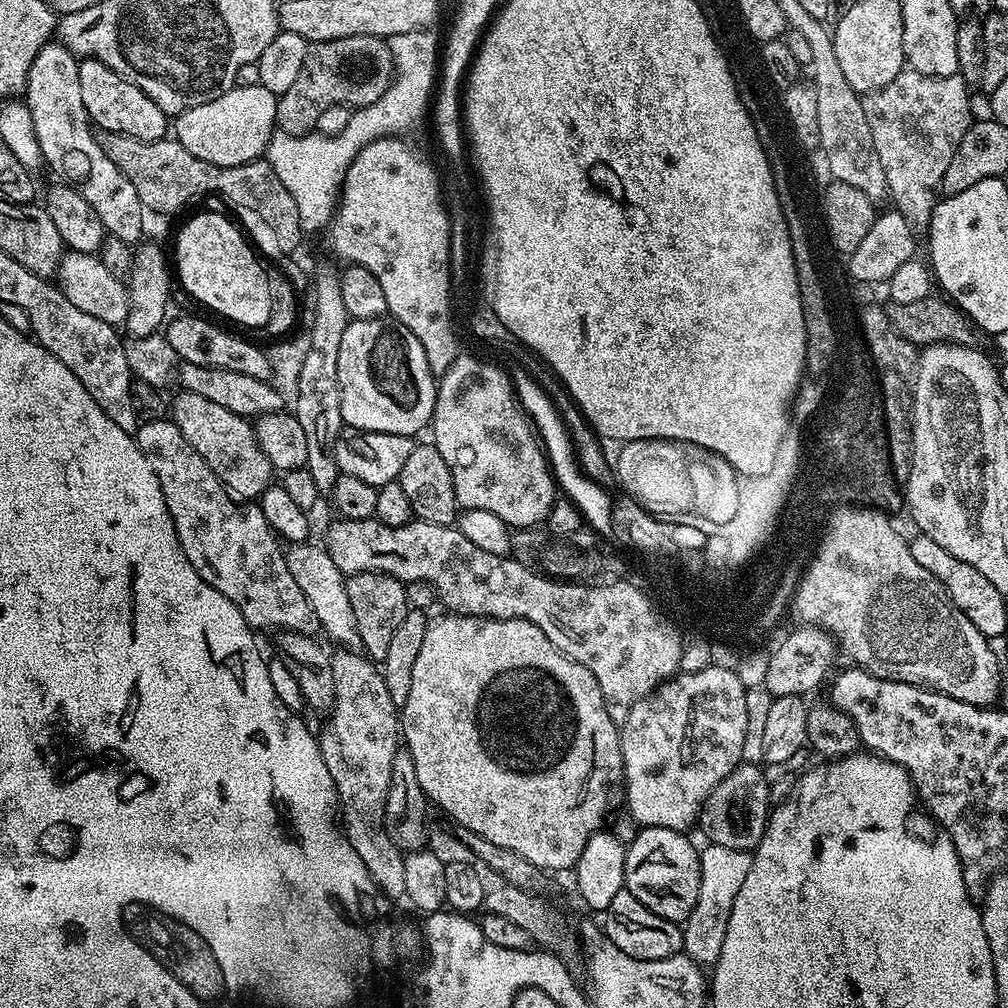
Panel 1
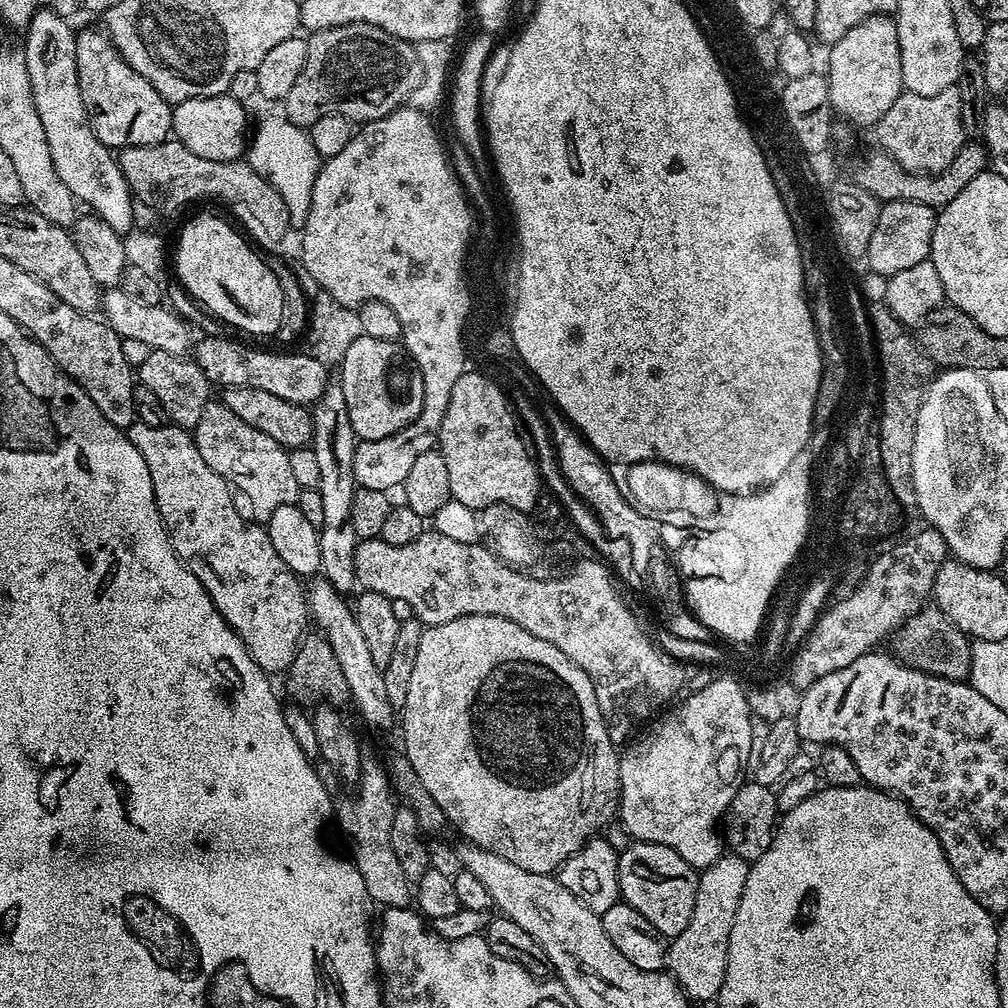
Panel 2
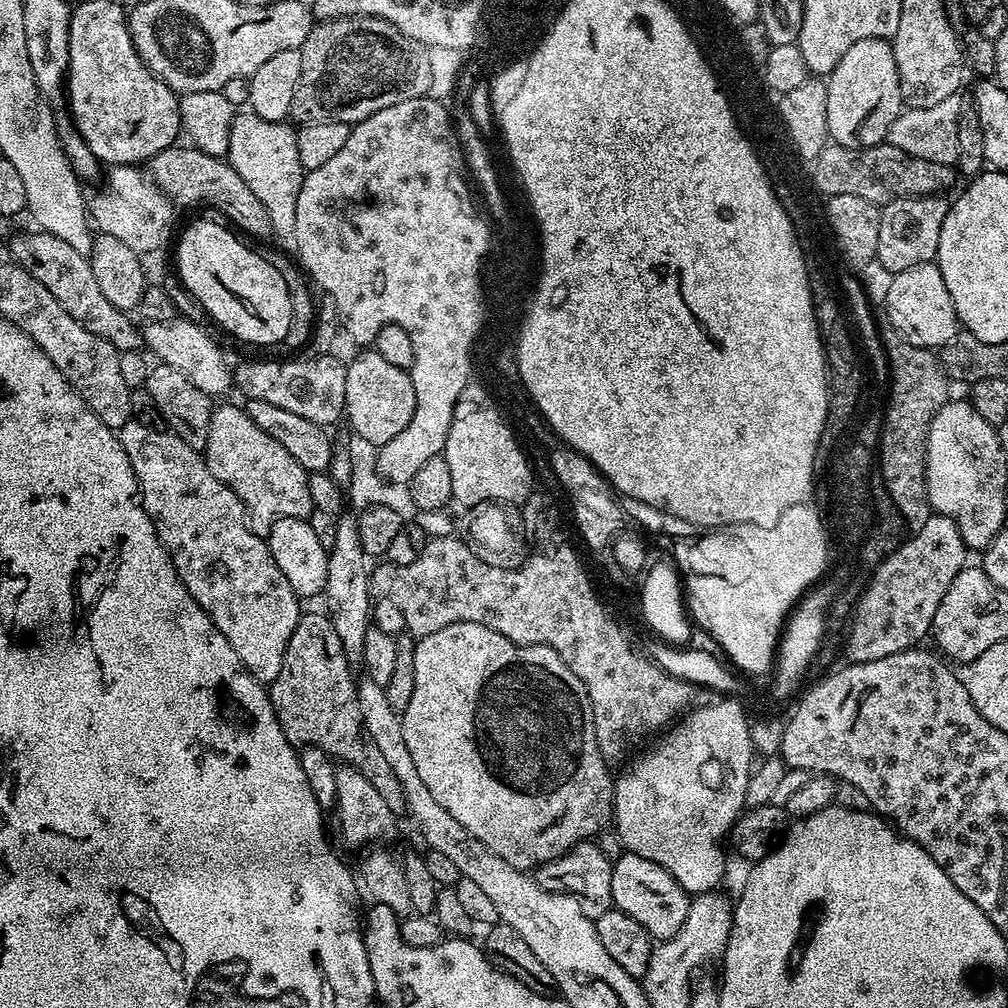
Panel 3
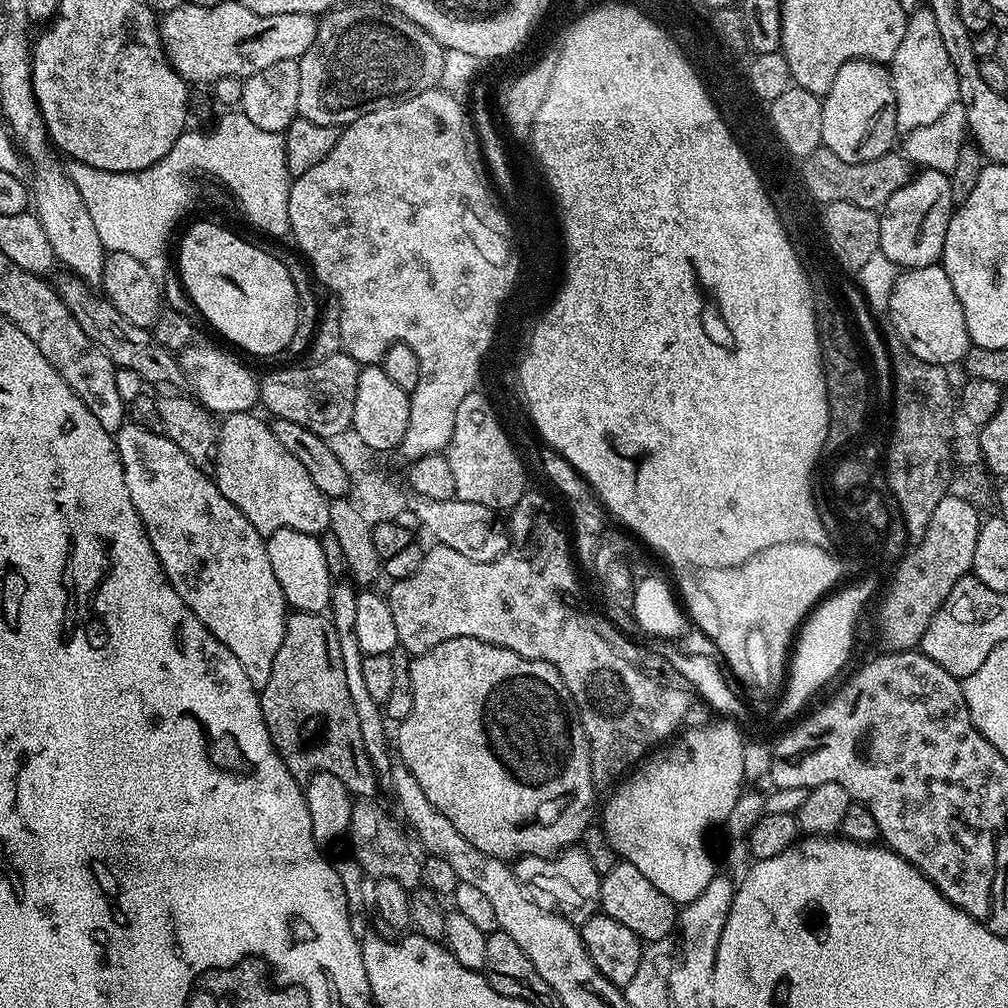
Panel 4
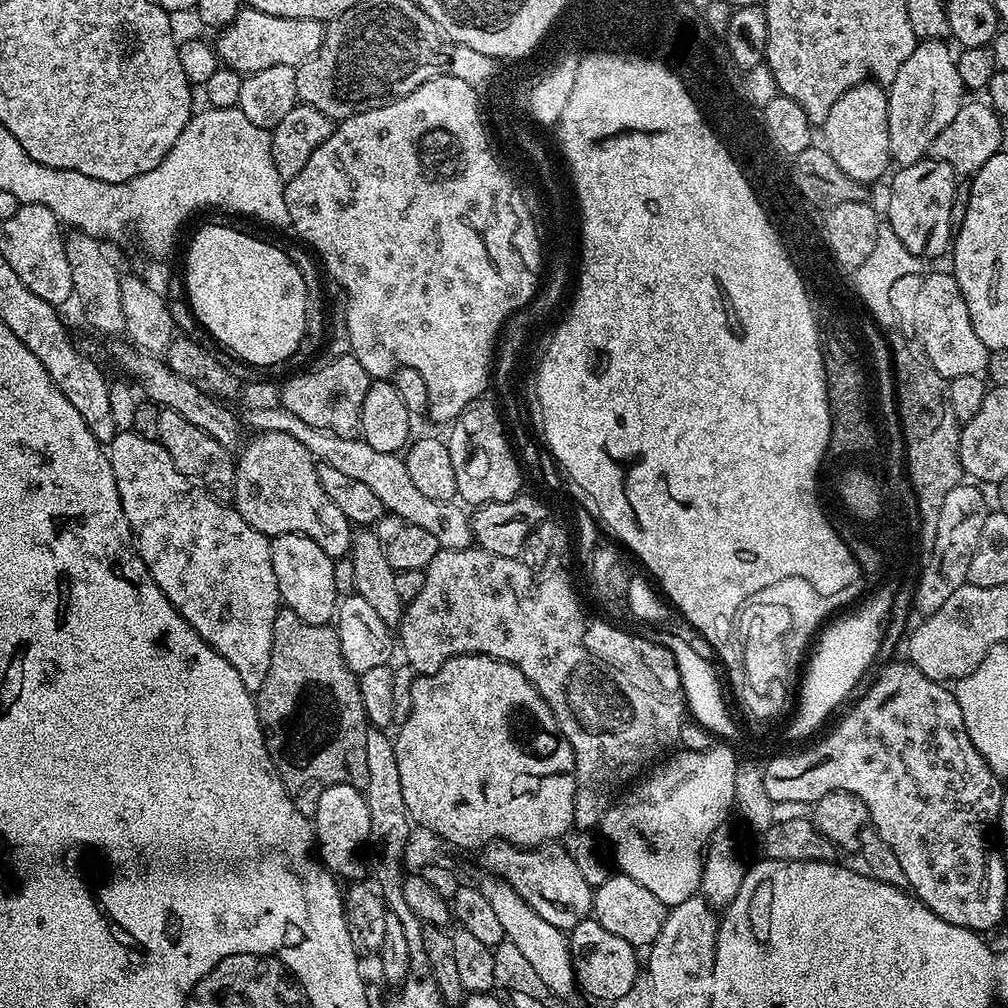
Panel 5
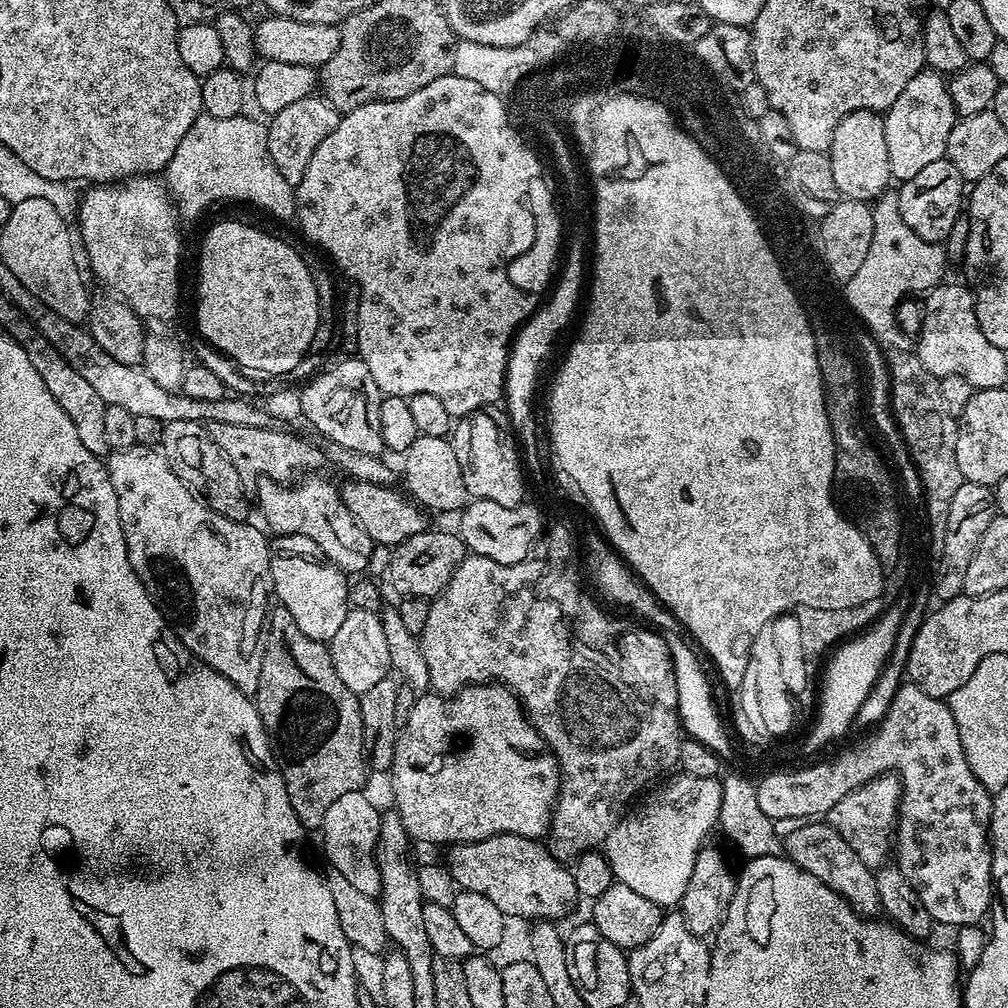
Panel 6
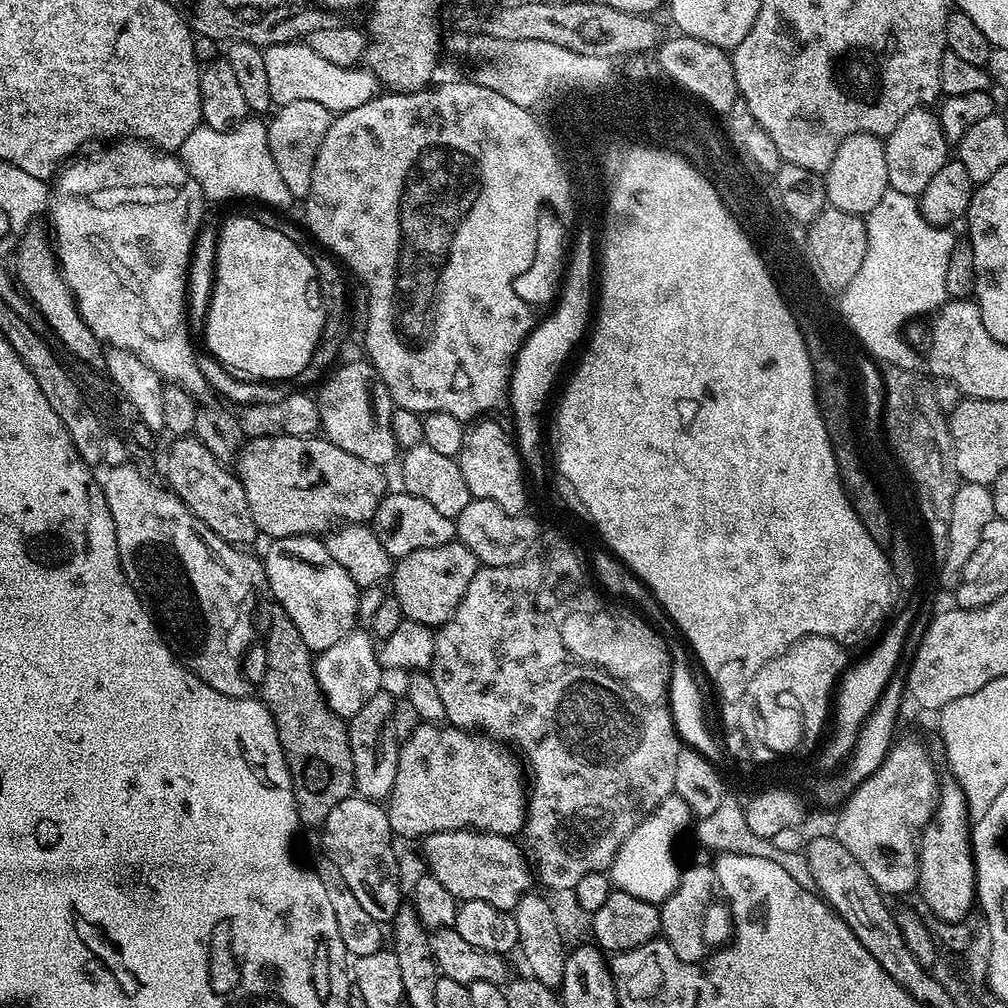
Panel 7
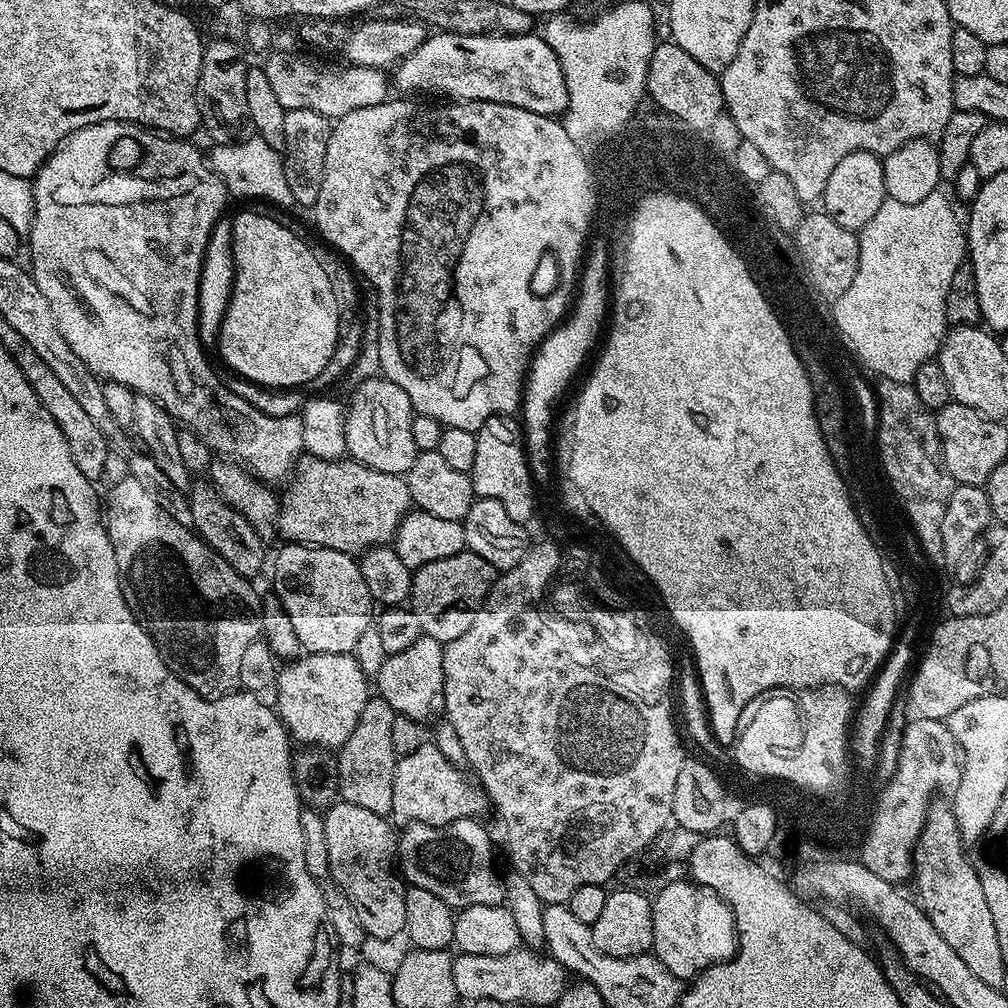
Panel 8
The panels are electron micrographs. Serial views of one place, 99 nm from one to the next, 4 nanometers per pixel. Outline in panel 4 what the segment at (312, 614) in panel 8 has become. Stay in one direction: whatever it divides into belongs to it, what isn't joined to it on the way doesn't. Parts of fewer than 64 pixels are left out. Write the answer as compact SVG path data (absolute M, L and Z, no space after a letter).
M283 528L267 537L266 543L274 578L278 578L278 586L282 586L284 602L289 609L323 613L332 597L334 577L326 566L326 557L322 554L319 539L310 534L302 534L298 530Z

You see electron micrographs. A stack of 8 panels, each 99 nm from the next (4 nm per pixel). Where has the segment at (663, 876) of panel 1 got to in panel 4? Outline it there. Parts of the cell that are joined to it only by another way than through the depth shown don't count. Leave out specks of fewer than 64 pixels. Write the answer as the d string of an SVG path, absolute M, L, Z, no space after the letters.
M619 862L612 870L602 876L600 881L600 908L603 915L614 918L614 922L622 922L622 926L634 930L634 934L642 942L668 940L671 937L671 932L673 935L678 924L677 905L672 904L670 898L666 898L666 894L662 894L662 890L658 890L658 886L654 886L654 882L650 882L650 878L646 878L646 874L642 874L642 870L638 870L638 866L633 864Z

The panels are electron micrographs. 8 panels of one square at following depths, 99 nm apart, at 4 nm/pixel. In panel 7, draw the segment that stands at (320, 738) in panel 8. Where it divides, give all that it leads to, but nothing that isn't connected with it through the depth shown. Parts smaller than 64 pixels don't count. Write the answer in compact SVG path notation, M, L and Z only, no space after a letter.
M362 628L353 629L341 641L319 653L314 662L314 671L316 673L316 686L320 689L324 703L341 718L351 718L354 714L358 714L358 710L362 710L362 706L366 706L366 702L370 702L370 698L374 698L374 694L381 691L380 678L384 675L375 641L371 633L366 630L362 631Z

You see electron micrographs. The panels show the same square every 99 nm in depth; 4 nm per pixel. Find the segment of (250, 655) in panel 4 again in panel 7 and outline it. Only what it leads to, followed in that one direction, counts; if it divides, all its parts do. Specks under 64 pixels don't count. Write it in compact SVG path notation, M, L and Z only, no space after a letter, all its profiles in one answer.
M136 464L114 466L104 473L102 487L114 522L120 565L144 607L162 625L172 651L180 663L214 690L227 696L251 697L254 684L243 674L243 658L254 640L252 615L256 612L256 591L265 583L263 563L248 553L251 551L218 538L171 490L147 480Z

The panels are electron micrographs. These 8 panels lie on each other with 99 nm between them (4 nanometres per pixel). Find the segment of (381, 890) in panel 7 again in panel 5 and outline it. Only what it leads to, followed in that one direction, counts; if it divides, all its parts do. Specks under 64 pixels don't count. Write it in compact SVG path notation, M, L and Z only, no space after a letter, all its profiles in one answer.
M335 784L322 790L322 798L318 798L314 817L314 844L317 849L320 847L319 859L323 867L341 881L363 881L364 864L360 861L360 851L363 850L364 843L369 843L370 834L370 811L365 793L361 789Z

